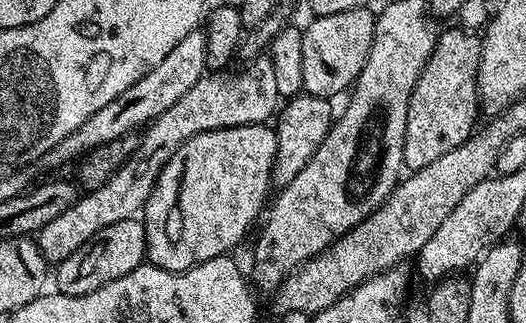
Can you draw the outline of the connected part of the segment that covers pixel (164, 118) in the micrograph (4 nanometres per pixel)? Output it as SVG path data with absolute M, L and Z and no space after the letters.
M270 59L253 60L240 68L240 72L215 70L204 74L191 90L181 94L181 98L177 98L177 102L165 110L165 114L146 125L131 157L108 178L105 186L97 186L97 190L92 192L84 191L75 204L65 210L65 214L57 214L53 222L37 233L39 249L48 265L54 266L69 258L69 254L89 242L97 230L105 230L105 226L113 226L113 222L136 219L147 205L161 169L167 165L173 153L198 132L246 124L266 124L276 115L281 97Z

